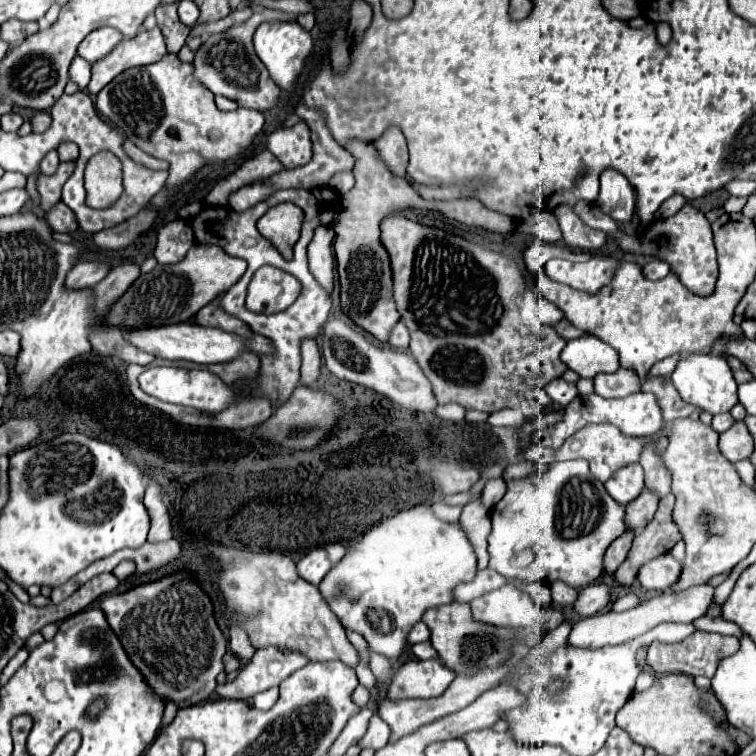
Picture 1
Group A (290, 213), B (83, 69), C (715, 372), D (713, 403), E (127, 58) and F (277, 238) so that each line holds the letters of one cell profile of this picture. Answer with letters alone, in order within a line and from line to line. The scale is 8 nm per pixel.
A F
B
C D
E

